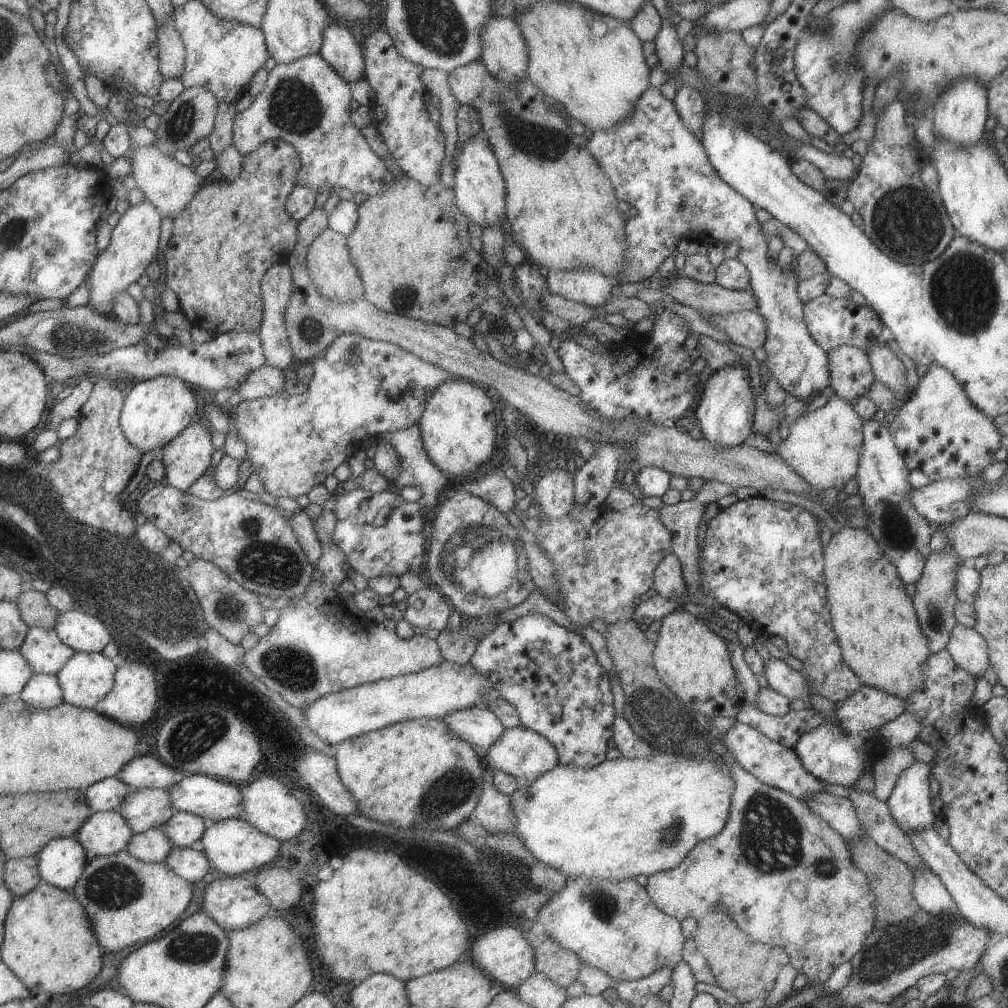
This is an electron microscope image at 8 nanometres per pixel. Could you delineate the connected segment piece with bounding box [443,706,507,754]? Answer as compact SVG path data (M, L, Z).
M469 708L455 712L443 722L465 742L469 742L479 754L485 754L505 734L505 726L489 708Z

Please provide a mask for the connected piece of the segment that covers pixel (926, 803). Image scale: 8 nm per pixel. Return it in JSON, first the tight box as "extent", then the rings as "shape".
{"extent":[887,764,935,834],"shape":[[[911,764],[899,774],[891,796],[887,798],[891,816],[905,834],[919,832],[921,828],[931,826],[935,820],[933,800],[929,798],[929,776],[929,764]]]}

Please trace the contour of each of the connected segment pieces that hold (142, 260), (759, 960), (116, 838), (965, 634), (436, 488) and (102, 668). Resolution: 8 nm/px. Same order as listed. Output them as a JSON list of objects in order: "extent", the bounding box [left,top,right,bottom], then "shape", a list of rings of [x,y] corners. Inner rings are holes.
[{"extent":[89,200,163,314],"shape":[[[143,200],[135,206],[129,206],[123,216],[117,220],[117,226],[111,230],[111,242],[105,248],[105,252],[101,252],[89,272],[89,306],[99,312],[99,314],[111,314],[113,308],[113,298],[119,292],[125,292],[125,288],[131,282],[137,282],[147,270],[149,266],[155,262],[155,254],[157,254],[157,244],[159,244],[159,224],[161,224],[163,216],[161,212],[149,202]]]},{"extent":[693,908,781,1004],"shape":[[[713,908],[707,910],[707,914],[697,920],[697,932],[693,940],[697,944],[697,950],[707,960],[711,974],[715,976],[715,986],[733,994],[741,1004],[755,998],[767,998],[767,994],[773,990],[773,984],[781,970],[781,964],[771,954],[773,948],[755,942],[735,924],[733,918],[729,918],[729,914]]]},{"extent":[75,812,133,860],"shape":[[[93,812],[75,836],[75,840],[87,850],[89,860],[125,850],[131,838],[133,830],[117,812]]]},{"extent":[945,624,989,678],"shape":[[[955,624],[945,650],[951,654],[957,666],[967,670],[975,678],[983,678],[983,672],[989,666],[989,654],[983,636],[973,628]]]},{"extent":[379,424,445,512],"shape":[[[411,424],[405,430],[395,430],[395,432],[387,434],[387,436],[381,436],[379,440],[381,442],[389,442],[395,448],[397,456],[399,456],[399,470],[397,470],[395,478],[391,480],[393,482],[393,490],[401,490],[405,486],[419,486],[421,492],[423,492],[419,504],[423,506],[423,510],[431,512],[435,502],[437,502],[439,492],[445,488],[445,478],[439,472],[439,468],[429,460],[429,456],[425,452],[425,446],[421,442],[421,428],[419,428],[419,424]]]},{"extent":[55,654,115,710],"shape":[[[73,654],[55,674],[63,690],[63,704],[93,710],[111,692],[115,672],[115,664],[103,654]]]}]

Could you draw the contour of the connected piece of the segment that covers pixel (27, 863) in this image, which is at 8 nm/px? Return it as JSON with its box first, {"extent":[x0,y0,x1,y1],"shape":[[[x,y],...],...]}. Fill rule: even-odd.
{"extent":[5,856,41,898],"shape":[[[39,856],[5,860],[5,886],[11,890],[15,898],[29,894],[39,884],[41,884]]]}

